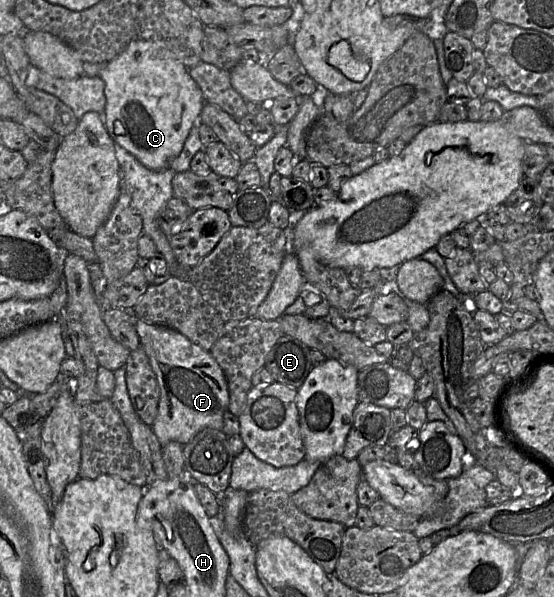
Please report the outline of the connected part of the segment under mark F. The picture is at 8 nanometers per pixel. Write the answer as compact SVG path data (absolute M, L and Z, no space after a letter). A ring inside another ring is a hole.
M136 319L136 331L140 347L147 354L157 379L159 390L158 413L151 428L163 447L171 441L187 444L205 428L221 430L229 405L229 389L224 372L210 351L192 343L187 337L170 328L161 327Z

